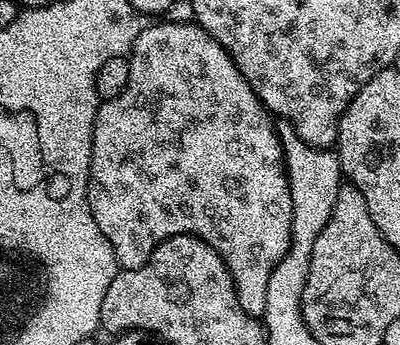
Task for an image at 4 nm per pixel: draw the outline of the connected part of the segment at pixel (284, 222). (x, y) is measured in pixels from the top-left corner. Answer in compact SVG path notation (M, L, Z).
M173 18L167 24L150 24L143 27L136 42L129 50L130 73L128 86L116 98L102 100L94 119L92 134L92 150L90 151L90 209L96 218L96 226L108 238L112 250L118 259L119 269L133 270L144 266L150 256L168 238L173 236L198 236L201 240L218 252L218 257L226 264L230 277L234 279L234 289L238 292L238 304L252 318L261 318L264 314L264 302L268 302L268 278L272 278L272 270L284 258L290 248L292 234L292 194L290 183L286 177L286 162L282 158L282 143L278 137L278 129L271 113L260 102L254 87L246 81L244 74L232 62L228 50L216 42L196 22L183 22Z

